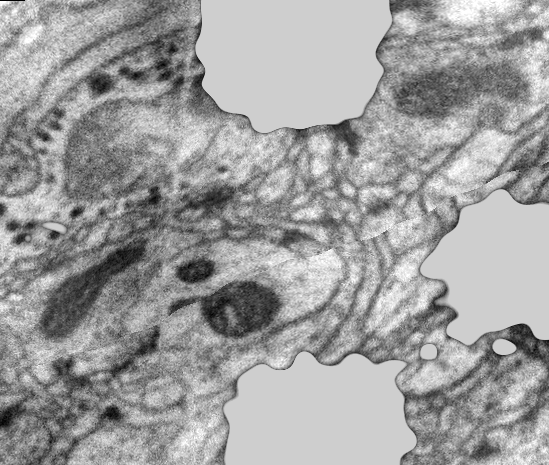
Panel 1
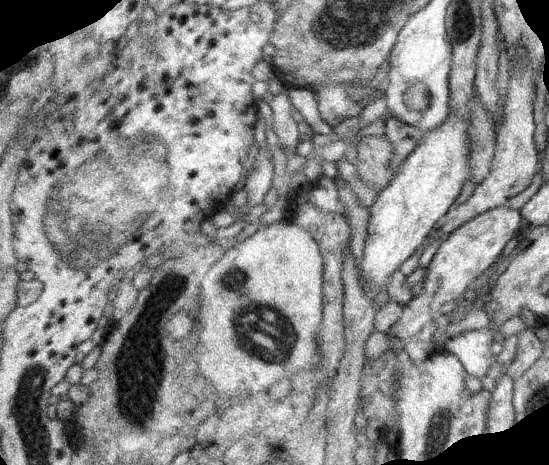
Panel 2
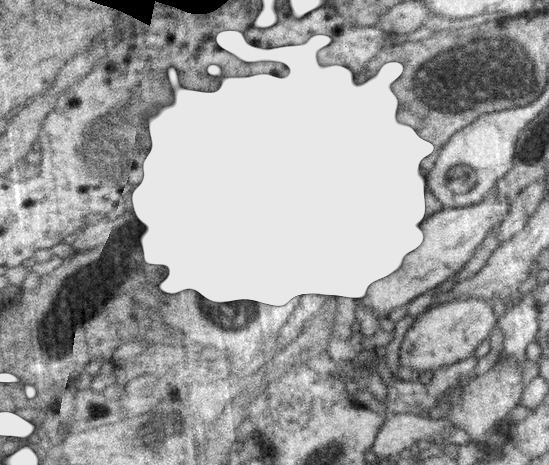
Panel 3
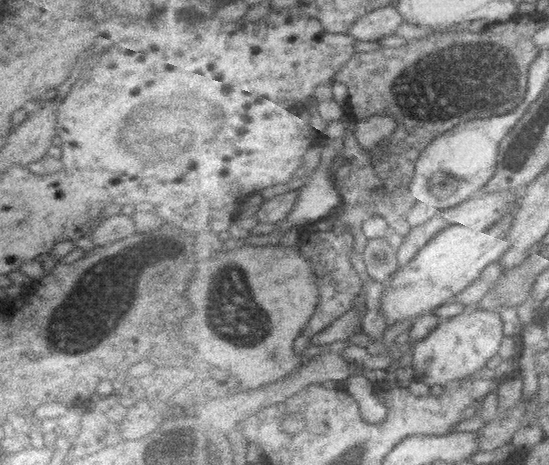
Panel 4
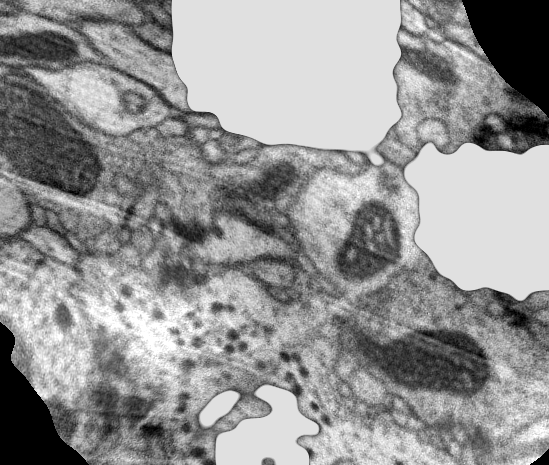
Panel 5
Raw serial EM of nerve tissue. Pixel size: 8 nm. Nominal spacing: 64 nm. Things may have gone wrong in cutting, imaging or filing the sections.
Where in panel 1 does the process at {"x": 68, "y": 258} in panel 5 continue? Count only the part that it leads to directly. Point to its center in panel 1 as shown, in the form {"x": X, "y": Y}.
{"x": 407, "y": 22}

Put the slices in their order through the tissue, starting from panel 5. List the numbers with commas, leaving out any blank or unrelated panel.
5, 4, 3, 2, 1

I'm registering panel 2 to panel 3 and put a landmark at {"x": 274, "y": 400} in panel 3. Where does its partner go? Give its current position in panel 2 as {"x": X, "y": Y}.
{"x": 367, "y": 396}

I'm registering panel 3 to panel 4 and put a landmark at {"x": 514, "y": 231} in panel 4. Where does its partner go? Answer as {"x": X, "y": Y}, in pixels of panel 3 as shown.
{"x": 533, "y": 224}

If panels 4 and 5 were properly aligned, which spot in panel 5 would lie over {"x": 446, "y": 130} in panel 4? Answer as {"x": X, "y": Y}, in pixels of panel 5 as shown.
{"x": 87, "y": 126}

